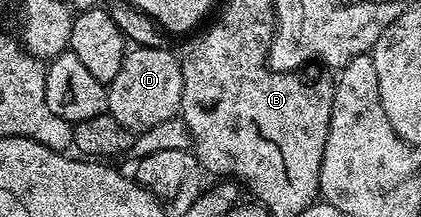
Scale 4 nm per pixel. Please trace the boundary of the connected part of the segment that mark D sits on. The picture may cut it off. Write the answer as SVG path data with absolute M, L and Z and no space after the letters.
M137 46L126 53L123 68L119 68L115 80L107 84L109 91L109 108L107 113L115 116L123 128L134 132L142 132L153 128L168 118L178 117L181 101L183 100L183 72L181 71L182 59L176 58L171 51L161 46Z

